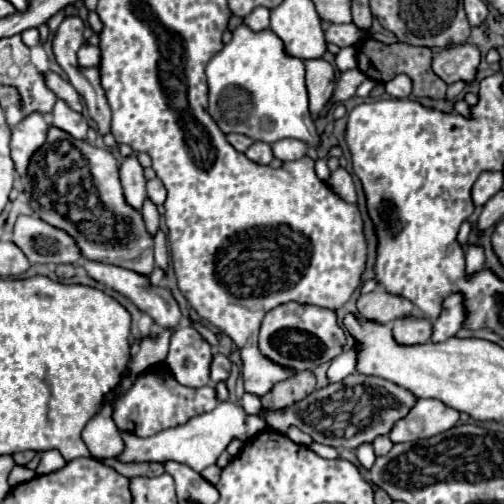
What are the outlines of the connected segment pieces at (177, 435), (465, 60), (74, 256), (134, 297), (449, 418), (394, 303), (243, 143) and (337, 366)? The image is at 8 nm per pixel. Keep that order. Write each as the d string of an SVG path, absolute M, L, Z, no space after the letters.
M219 402L219 406L203 416L195 416L195 420L191 420L191 424L183 424L183 428L169 428L167 432L157 432L155 436L149 438L139 438L139 436L131 436L129 432L123 434L123 442L125 448L123 452L117 456L119 462L123 464L131 464L131 462L181 462L191 466L193 470L201 472L203 468L215 464L215 460L219 458L219 454L227 448L227 444L233 438L239 440L251 440L257 434L261 434L265 430L265 420L261 416L249 416L241 406L233 404L233 402Z
M459 44L455 48L445 48L433 56L431 70L445 82L465 82L473 84L477 68L481 62L481 50L475 44Z
M19 216L13 230L13 242L31 264L73 264L81 258L77 242L67 232L33 216Z
M87 260L87 262L83 264L83 268L85 268L85 272L87 272L93 280L97 280L97 282L101 282L101 284L113 288L113 290L119 292L121 296L129 298L141 312L149 314L159 328L163 328L163 330L175 330L175 328L179 326L179 322L181 322L181 312L179 312L179 306L177 306L175 298L171 296L171 292L169 292L167 288L151 286L151 284L149 284L149 278L139 276L137 272L131 272L131 270L113 266L113 264L103 264L103 262L91 262L91 260Z
M419 398L411 408L411 412L395 422L393 430L389 432L389 438L393 444L431 438L453 428L457 420L459 420L459 412L447 408L443 402Z
M377 288L369 294L361 294L357 300L357 310L361 320L377 322L377 324L391 324L395 318L411 314L415 304L403 296L395 296Z
M231 134L231 136L227 136L227 140L229 140L229 144L235 148L235 150L239 150L239 152L245 152L255 140L251 140L249 136L243 136L243 134Z
M353 346L351 350L347 350L345 354L337 356L329 368L327 368L327 382L329 384L335 384L335 382L341 382L343 378L347 378L349 374L353 374L357 368L357 348Z

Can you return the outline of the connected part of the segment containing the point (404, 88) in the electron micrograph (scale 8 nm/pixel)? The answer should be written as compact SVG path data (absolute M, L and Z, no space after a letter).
M395 76L395 80L389 80L385 84L385 90L393 98L407 98L407 96L411 96L413 84L411 84L409 76Z

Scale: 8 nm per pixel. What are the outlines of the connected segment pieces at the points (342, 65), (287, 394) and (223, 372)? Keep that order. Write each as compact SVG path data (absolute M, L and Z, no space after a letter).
M341 48L339 54L335 56L335 64L341 72L345 70L351 70L351 68L357 68L357 60L355 60L355 48Z
M299 372L287 380L277 382L263 398L263 408L273 412L273 410L283 410L287 406L293 406L295 402L303 400L315 390L315 374L313 372Z
M215 354L211 362L211 380L213 382L225 382L231 372L231 360L223 354Z

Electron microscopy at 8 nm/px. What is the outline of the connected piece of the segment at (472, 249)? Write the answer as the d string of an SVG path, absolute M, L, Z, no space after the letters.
M467 246L465 252L465 274L473 276L483 268L485 256L483 256L483 248L481 246Z

